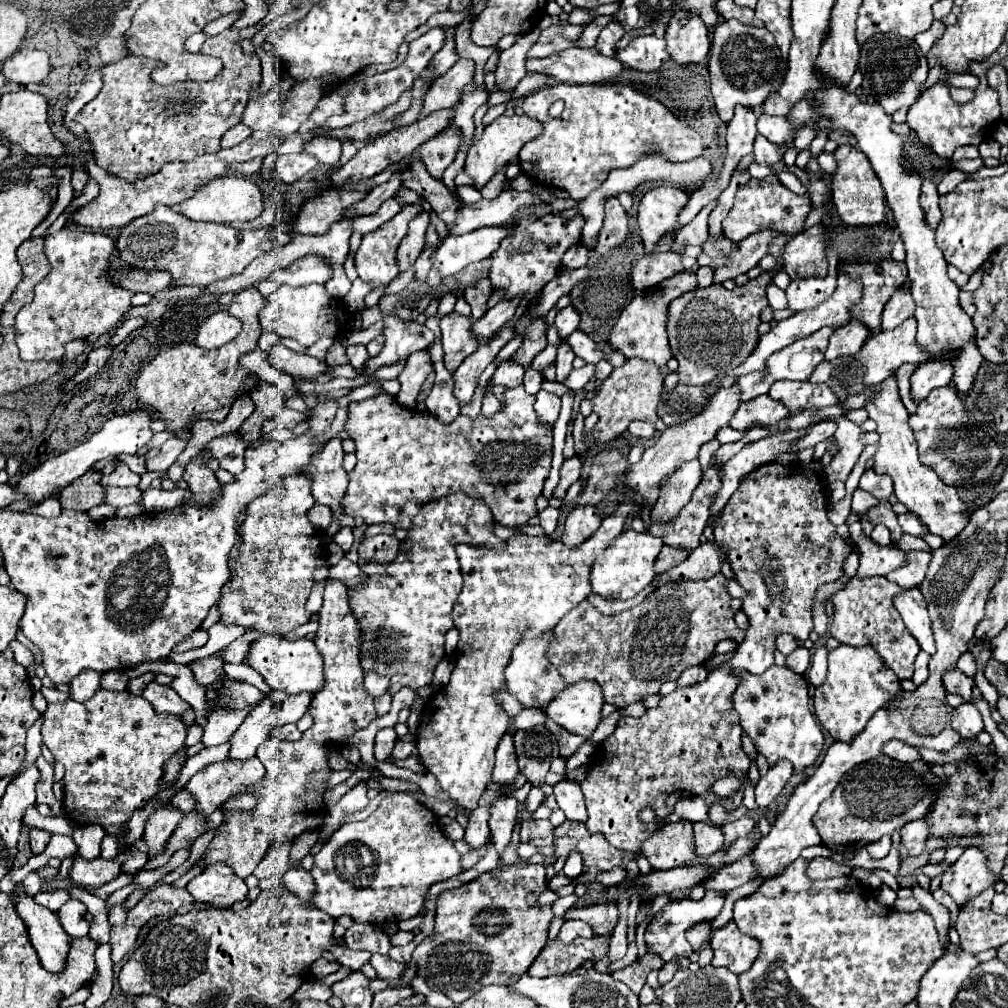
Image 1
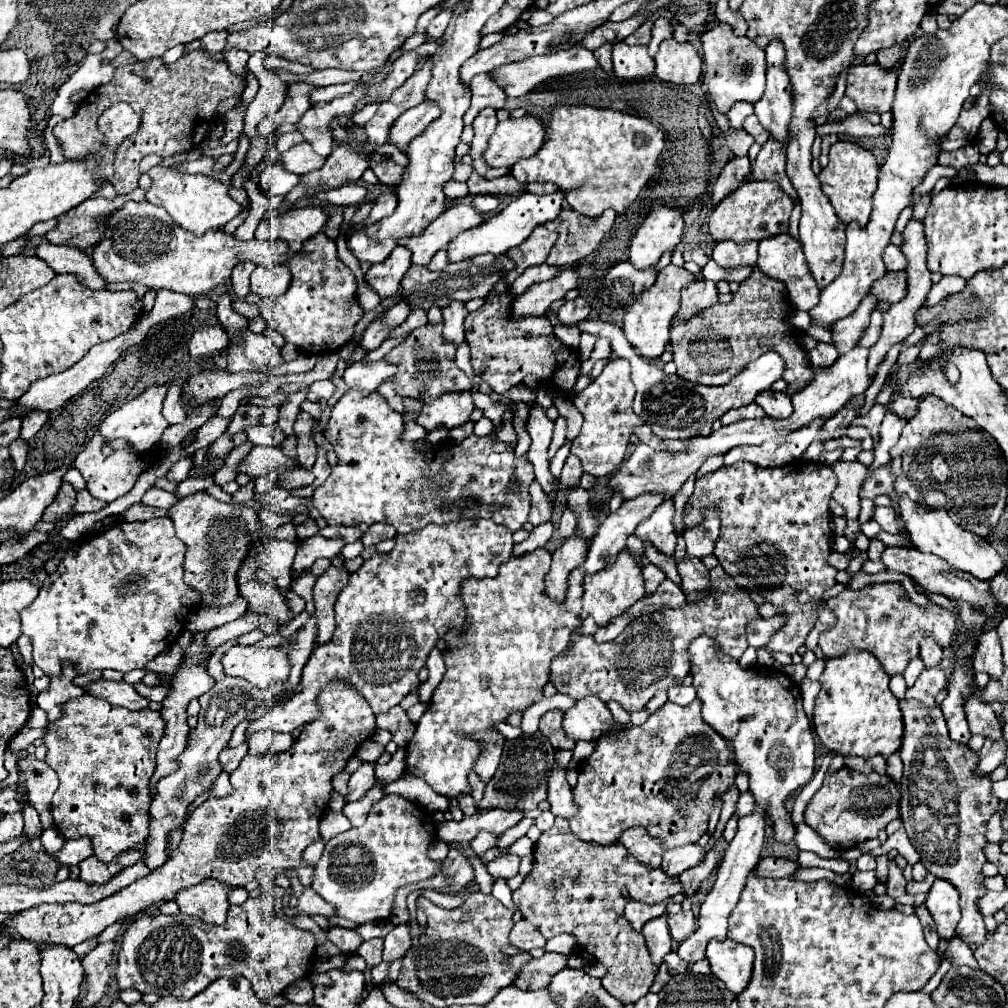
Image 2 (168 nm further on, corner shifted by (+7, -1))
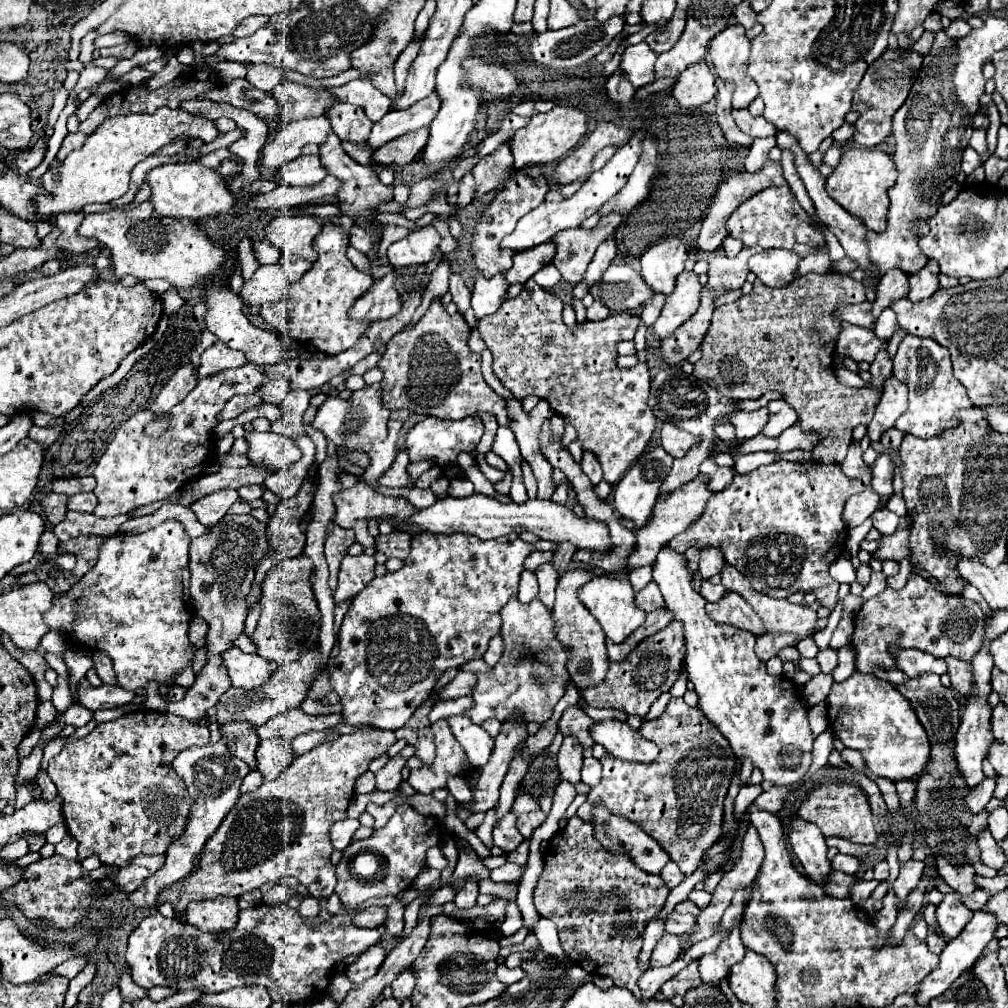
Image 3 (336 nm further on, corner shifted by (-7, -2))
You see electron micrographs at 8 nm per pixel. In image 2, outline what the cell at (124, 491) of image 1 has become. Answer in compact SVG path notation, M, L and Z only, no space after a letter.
M81 490L81 492L77 492L77 500L75 500L73 510L75 510L77 514L85 514L85 512L99 512L99 510L103 510L105 506L107 506L105 502L93 498L87 490Z

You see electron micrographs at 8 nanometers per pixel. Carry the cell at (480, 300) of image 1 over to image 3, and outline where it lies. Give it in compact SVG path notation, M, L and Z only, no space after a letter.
M529 283L529 303L521 303L521 301L513 299L513 307L511 307L509 311L499 309L497 313L479 319L479 321L477 321L477 329L479 329L481 337L483 337L483 341L487 343L489 351L493 353L493 373L495 373L497 379L503 383L503 387L507 387L507 389L513 393L513 397L519 399L519 401L525 399L527 395L533 395L533 393L539 395L541 399L547 399L547 401L551 403L551 409L553 409L555 413L563 415L565 419L569 419L571 425L577 429L577 439L581 439L583 451L595 453L595 457L599 459L599 463L601 463L601 467L603 467L603 479L605 479L607 483L615 485L615 483L623 477L623 473L633 465L633 461L637 461L637 459L641 457L641 453L645 451L645 447L647 447L647 443L649 443L649 439L651 439L651 435L653 435L653 429L655 429L655 425L657 425L655 415L653 415L651 409L647 407L651 388L651 377L647 365L639 362L635 367L631 367L630 369L620 369L615 365L615 357L617 357L615 343L617 343L617 341L623 341L623 339L633 339L633 335L635 335L635 331L637 331L637 325L639 325L639 319L637 319L637 323L635 323L635 315L631 315L631 313L619 313L619 315L609 315L609 317L603 319L603 321L585 321L583 325L577 325L575 329L569 329L569 327L565 327L565 323L563 323L563 319L561 319L561 311L563 311L563 303L561 303L561 299L559 299L555 293L543 291L543 289L537 287L535 283Z

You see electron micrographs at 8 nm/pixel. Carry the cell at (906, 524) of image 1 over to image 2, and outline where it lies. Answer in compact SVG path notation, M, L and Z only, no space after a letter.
M875 508L871 520L875 520L881 530L889 534L897 534L897 520L895 520L895 510L893 508Z

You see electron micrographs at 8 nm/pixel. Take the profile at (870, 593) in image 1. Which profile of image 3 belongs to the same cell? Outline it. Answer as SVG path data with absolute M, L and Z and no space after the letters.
M911 575L903 589L895 591L885 587L879 595L863 601L853 619L855 633L851 647L857 653L855 667L859 673L871 673L875 667L895 669L897 661L891 653L893 645L899 649L919 649L933 657L951 655L971 661L971 655L975 655L983 641L983 619L985 615L975 601L959 595L943 595L927 579Z

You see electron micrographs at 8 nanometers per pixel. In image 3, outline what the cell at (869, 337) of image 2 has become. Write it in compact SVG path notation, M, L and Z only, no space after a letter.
M841 321L841 331L837 335L837 351L841 355L851 357L853 361L867 361L871 363L879 349L883 347L885 339L879 339L873 329L865 329L859 325L851 325Z

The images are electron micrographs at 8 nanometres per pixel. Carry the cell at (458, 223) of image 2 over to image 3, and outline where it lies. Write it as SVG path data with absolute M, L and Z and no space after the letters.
M427 225L423 229L417 229L409 233L407 237L395 241L389 249L389 261L393 267L407 267L407 265L419 265L427 263L435 257L435 251L439 249L443 237L433 225Z

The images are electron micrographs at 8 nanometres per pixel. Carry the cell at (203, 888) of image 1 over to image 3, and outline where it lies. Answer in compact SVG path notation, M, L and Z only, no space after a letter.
M217 897L209 901L191 901L185 911L187 923L199 927L201 931L225 931L235 927L239 915L235 897Z

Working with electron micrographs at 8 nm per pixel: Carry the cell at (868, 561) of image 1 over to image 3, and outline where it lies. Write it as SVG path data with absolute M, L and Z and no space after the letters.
M903 515L899 521L899 531L895 531L895 535L881 537L881 545L879 545L877 553L873 553L873 557L877 557L879 561L883 561L883 559L903 561L907 557L911 561L913 553L909 547L909 531L911 531L911 519L907 519L907 515Z

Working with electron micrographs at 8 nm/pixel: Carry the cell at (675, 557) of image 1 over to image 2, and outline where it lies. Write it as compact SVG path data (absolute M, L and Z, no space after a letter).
M647 564L643 568L643 580L645 580L645 594L653 594L653 590L657 590L659 582L665 580L665 572L661 572L655 564Z

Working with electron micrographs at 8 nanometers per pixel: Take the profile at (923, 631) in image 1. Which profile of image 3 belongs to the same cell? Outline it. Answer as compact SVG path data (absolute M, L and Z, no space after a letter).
M945 657L947 663L947 675L951 679L953 689L959 695L967 695L969 687L971 687L971 665L967 661L955 659L955 657Z

